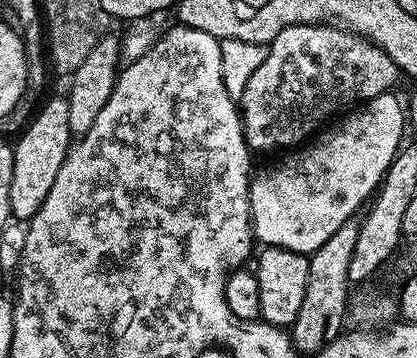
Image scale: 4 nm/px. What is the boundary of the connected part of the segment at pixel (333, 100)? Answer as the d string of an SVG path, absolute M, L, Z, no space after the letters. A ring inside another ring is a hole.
M325 24L284 28L284 32L277 34L268 43L264 64L260 64L256 72L252 72L248 88L244 90L240 99L242 130L246 134L246 144L254 152L258 150L286 152L291 148L297 148L311 136L317 135L333 114L341 115L347 108L367 98L391 93L398 78L400 79L400 71L392 56L388 56L388 52L384 52L359 34L352 33L351 30Z

